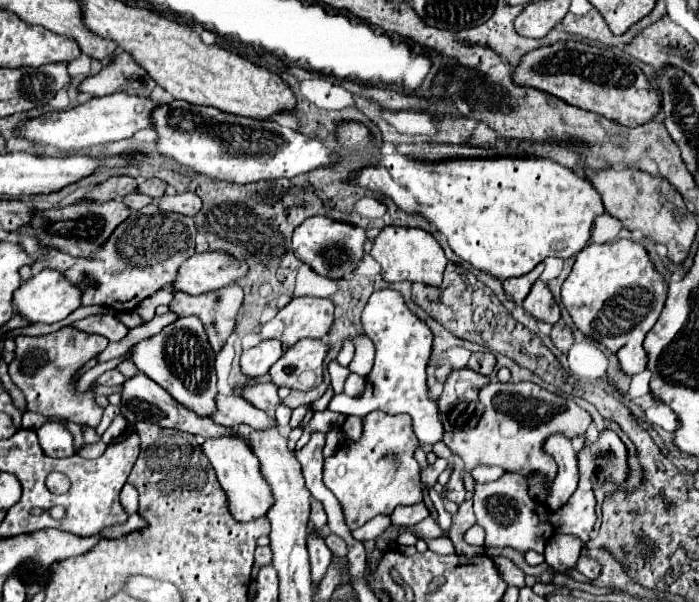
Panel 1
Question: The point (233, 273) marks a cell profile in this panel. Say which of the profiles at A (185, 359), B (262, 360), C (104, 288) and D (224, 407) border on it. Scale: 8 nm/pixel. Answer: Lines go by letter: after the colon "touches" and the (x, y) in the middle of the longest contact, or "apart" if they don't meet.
A: apart
B: apart
C: touches (179, 267)
D: apart

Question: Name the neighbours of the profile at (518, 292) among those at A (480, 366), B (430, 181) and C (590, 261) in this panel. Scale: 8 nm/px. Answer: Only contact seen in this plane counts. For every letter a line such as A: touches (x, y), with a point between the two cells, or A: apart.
A: apart
B: touches (523, 274)
C: apart

